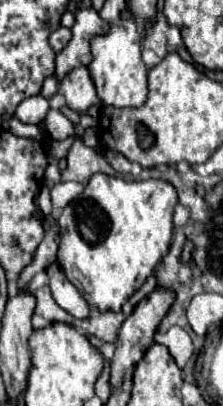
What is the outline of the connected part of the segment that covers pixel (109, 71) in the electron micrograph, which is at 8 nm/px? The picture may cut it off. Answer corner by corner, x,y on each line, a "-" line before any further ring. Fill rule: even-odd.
121,18
117,24
111,24
105,34
91,38
93,62
89,64
91,78
97,86
101,100
117,108
137,108
147,98
147,66
141,60
141,34
133,18

